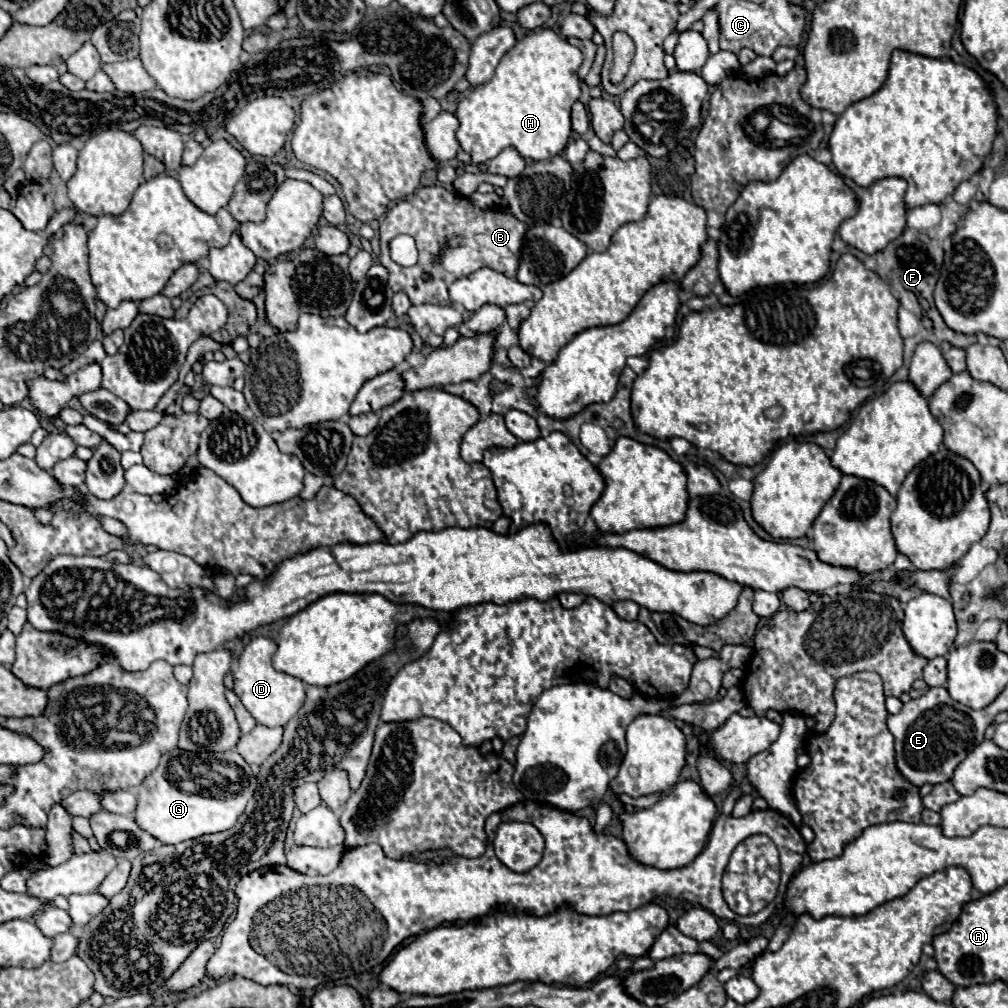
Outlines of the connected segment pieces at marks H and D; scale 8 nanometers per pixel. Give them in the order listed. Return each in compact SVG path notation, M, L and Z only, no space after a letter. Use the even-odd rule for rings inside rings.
M552 29L532 31L524 39L520 39L500 59L494 77L488 83L474 87L458 103L456 117L460 121L460 129L458 129L456 137L462 145L462 149L466 153L470 153L472 163L476 163L476 165L486 163L486 161L494 159L506 147L516 147L524 159L534 159L534 161L560 155L572 133L570 107L580 97L580 79L576 73L580 63L582 63L580 49L570 45L566 39L562 39Z
M254 637L246 645L244 653L238 659L238 667L234 669L234 693L252 713L252 717L266 727L284 727L300 711L306 697L304 681L286 673L278 673L272 667L272 655L276 653L276 649L278 645L270 637Z

